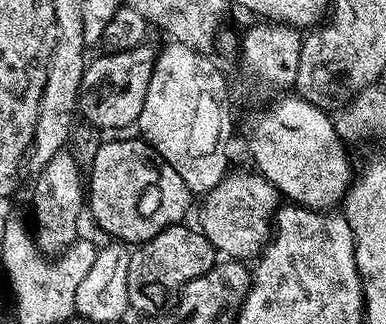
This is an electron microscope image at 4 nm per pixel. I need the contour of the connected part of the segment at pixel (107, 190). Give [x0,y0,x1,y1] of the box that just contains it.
[86,138,194,246]

